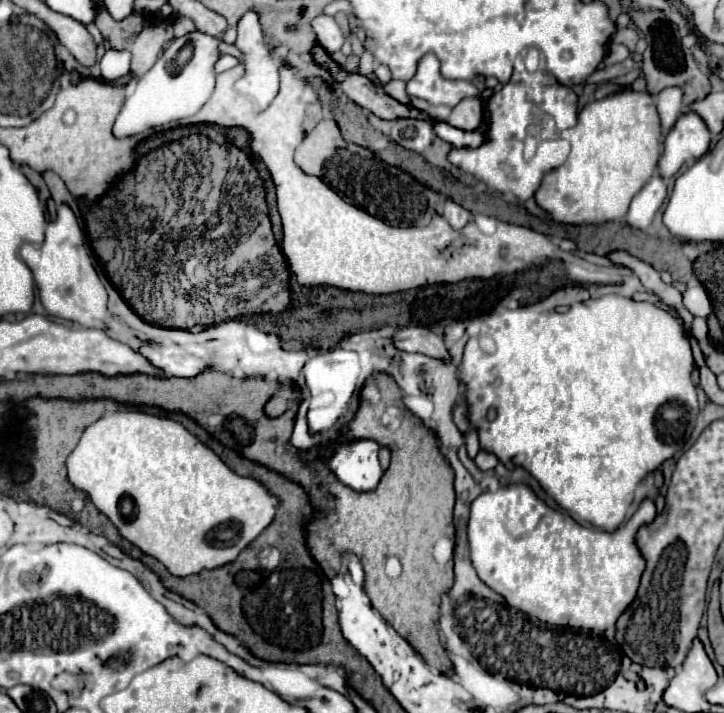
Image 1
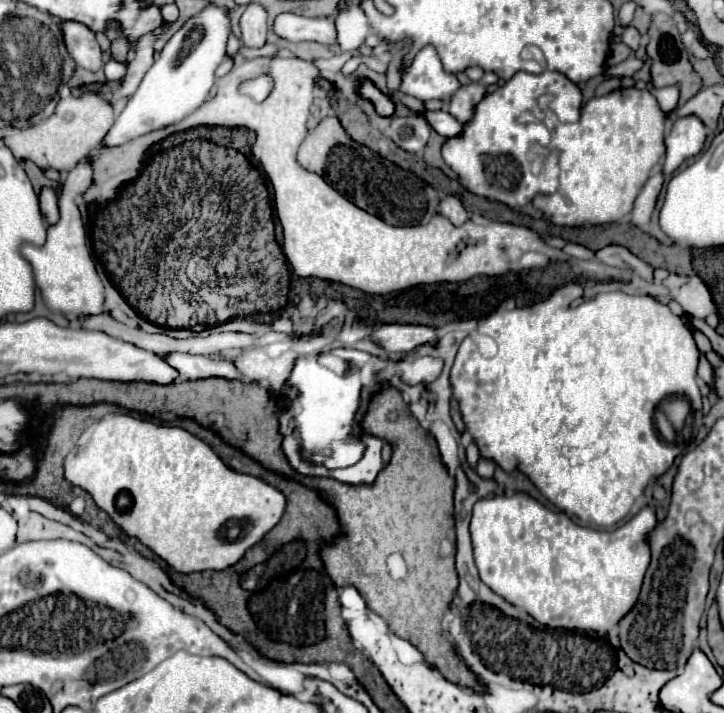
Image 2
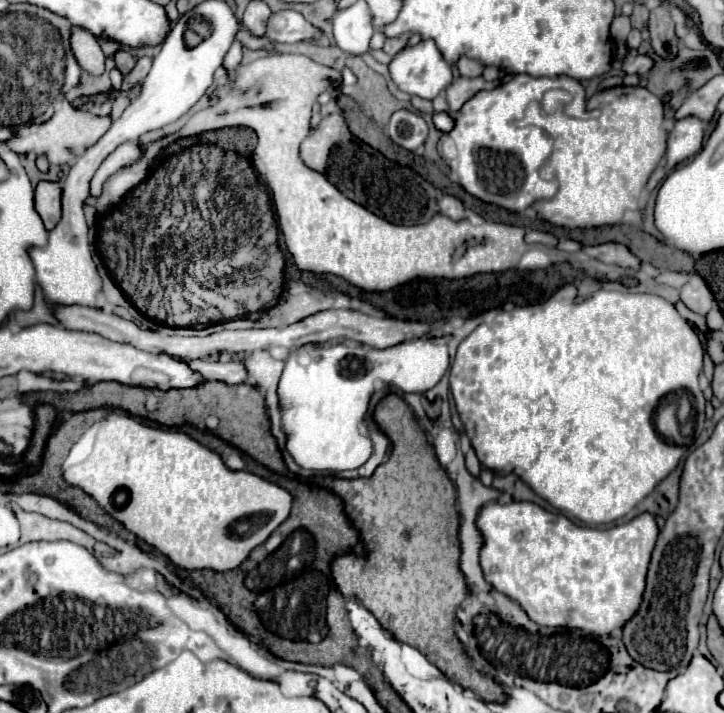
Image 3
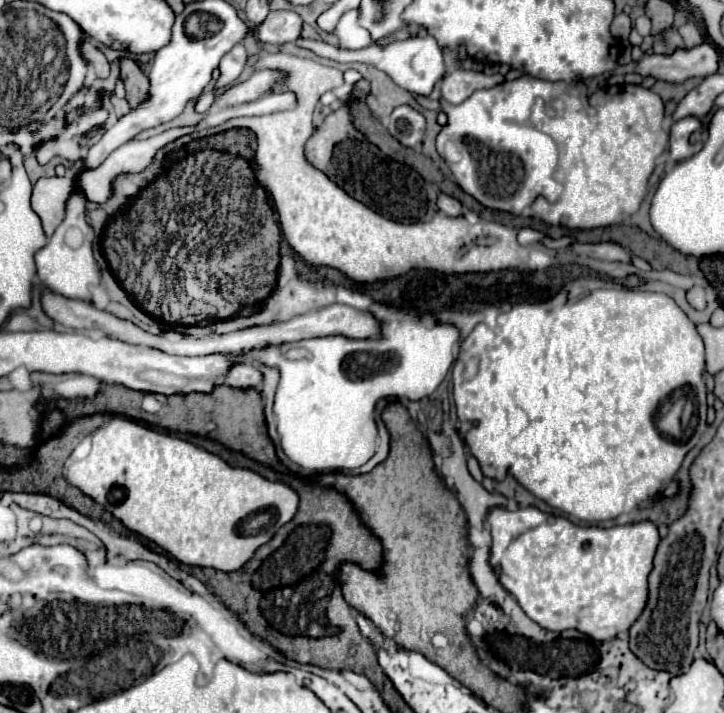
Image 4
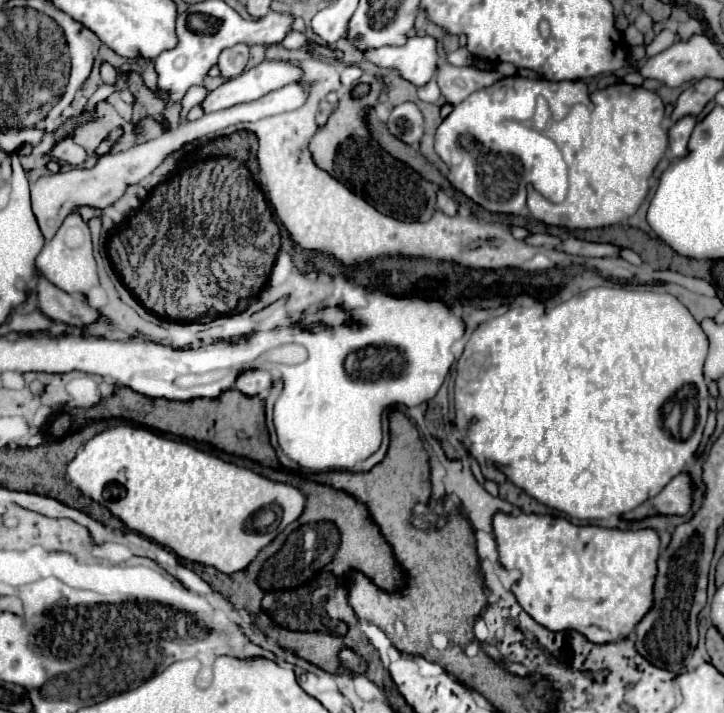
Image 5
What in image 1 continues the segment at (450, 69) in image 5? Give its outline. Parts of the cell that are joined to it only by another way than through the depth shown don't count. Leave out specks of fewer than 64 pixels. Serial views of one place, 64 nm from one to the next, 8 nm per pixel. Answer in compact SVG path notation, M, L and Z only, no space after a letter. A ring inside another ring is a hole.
M464 98L462 102L458 102L454 108L452 108L452 114L450 114L450 124L456 126L456 128L462 128L462 130L476 130L482 122L482 102L480 98Z

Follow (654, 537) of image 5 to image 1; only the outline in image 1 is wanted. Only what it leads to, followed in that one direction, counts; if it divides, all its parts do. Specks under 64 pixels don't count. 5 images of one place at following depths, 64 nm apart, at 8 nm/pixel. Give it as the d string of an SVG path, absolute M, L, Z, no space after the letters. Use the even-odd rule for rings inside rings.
M512 484L500 488L498 492L482 492L470 504L470 520L468 520L468 542L470 542L470 558L472 564L484 584L488 584L494 592L506 598L510 606L522 610L540 622L552 626L568 626L568 628L584 628L604 632L614 626L618 616L630 606L636 598L642 570L646 568L646 560L638 554L638 544L634 542L634 534L656 518L656 508L652 500L644 500L636 514L620 526L616 532L604 532L594 528L584 528L574 522L568 514L558 512L544 504L528 486Z

